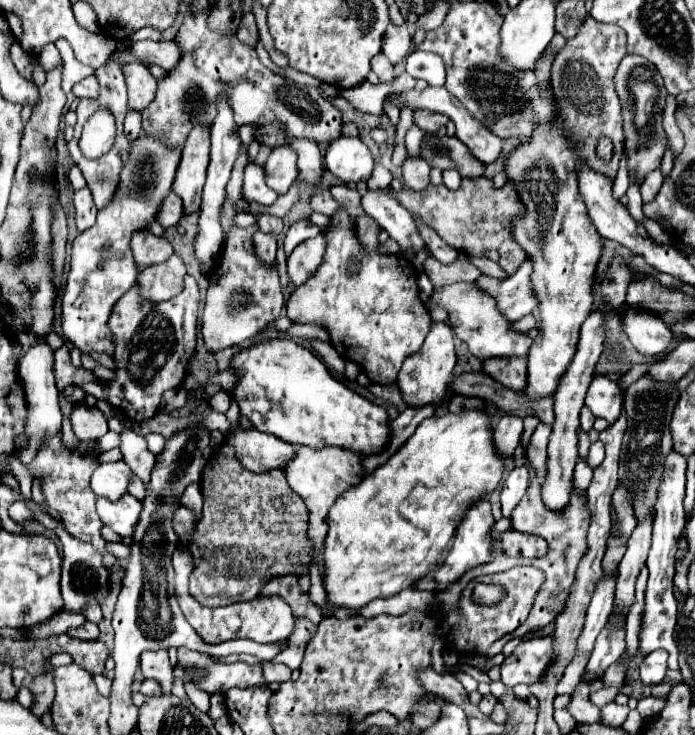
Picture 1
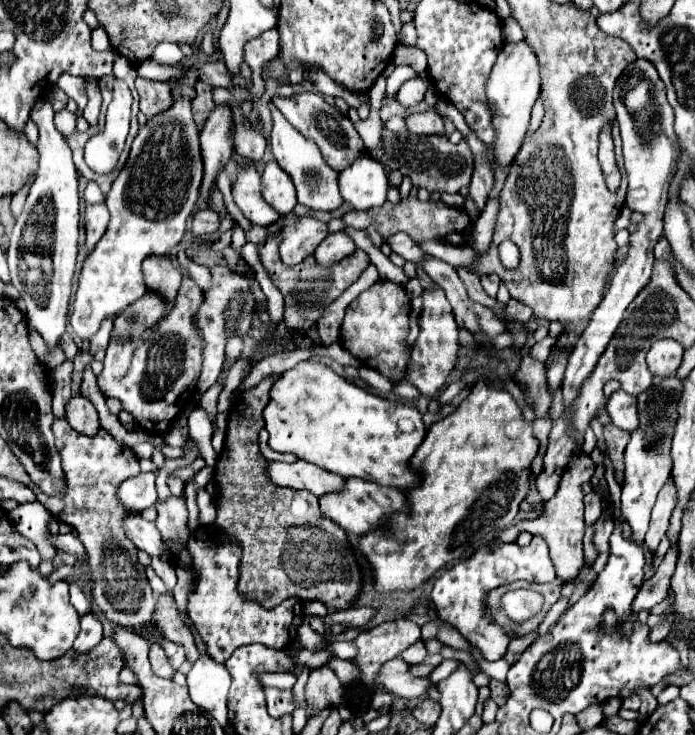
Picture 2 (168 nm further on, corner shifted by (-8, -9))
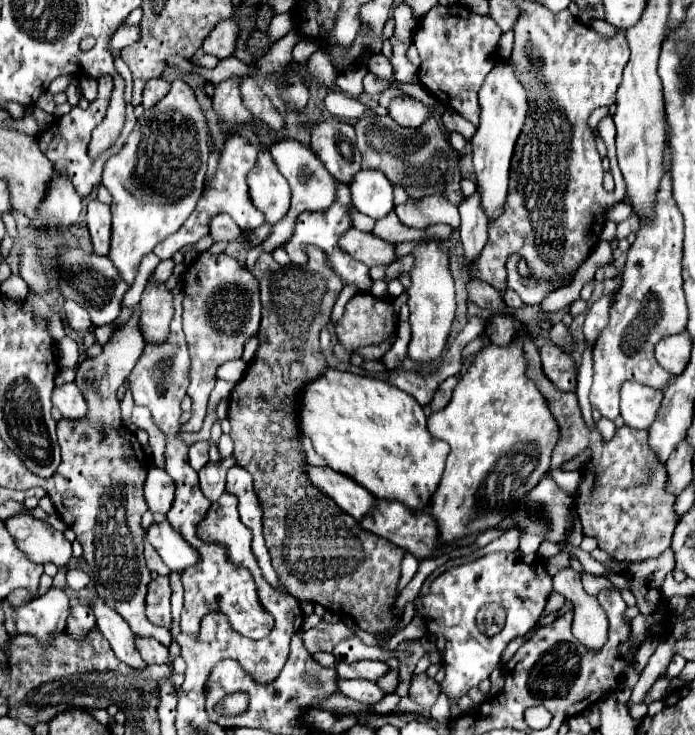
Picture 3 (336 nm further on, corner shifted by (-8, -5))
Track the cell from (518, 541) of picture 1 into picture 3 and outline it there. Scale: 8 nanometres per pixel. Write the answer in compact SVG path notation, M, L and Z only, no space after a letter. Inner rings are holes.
M521 550L493 552L479 560L451 566L431 582L431 592L419 606L419 614L427 618L425 624L429 634L437 636L437 648L443 656L445 670L445 678L439 686L449 700L451 718L461 714L457 706L459 698L463 698L473 686L479 686L479 682L489 678L489 674L497 668L507 644L517 636L525 636L529 628L535 626L549 594L551 576L545 570L543 558L523 556ZM491 602L501 604L507 614L505 626L497 636L481 634L475 622L479 608Z

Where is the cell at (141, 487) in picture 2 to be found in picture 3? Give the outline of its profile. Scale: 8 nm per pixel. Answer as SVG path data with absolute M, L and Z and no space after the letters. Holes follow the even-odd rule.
M149 468L147 480L143 484L143 496L151 512L167 512L173 502L173 480L165 470Z

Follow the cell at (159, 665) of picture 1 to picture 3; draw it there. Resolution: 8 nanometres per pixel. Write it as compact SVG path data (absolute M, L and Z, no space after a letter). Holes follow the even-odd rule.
M137 638L137 648L147 664L165 664L169 660L169 650L155 638Z

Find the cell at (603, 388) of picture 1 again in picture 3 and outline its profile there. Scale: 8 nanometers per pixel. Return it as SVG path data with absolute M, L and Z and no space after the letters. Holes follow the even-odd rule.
M637 382L621 386L621 416L631 428L647 428L655 420L663 390L653 390Z

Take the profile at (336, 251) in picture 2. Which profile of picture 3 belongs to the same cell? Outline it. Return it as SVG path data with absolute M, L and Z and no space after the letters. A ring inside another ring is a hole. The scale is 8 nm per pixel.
M349 228L339 238L339 248L351 258L365 262L369 268L377 264L391 264L395 260L395 246L357 228Z

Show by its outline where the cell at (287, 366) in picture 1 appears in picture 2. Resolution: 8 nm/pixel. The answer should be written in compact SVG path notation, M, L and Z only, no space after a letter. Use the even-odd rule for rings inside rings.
M299 362L295 368L283 372L283 376L271 388L271 400L265 406L263 418L269 432L269 446L277 452L293 452L301 460L317 464L333 474L379 482L381 486L411 490L421 484L421 474L413 470L409 462L425 440L421 412L401 400L387 400L347 382L323 362Z

